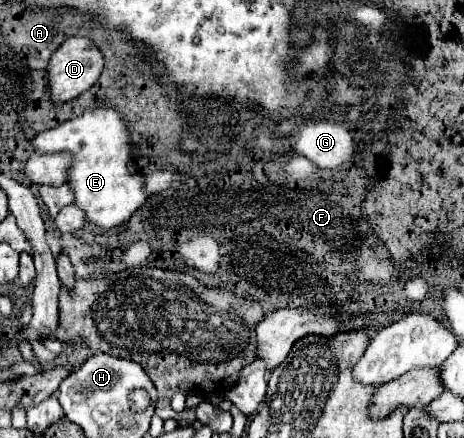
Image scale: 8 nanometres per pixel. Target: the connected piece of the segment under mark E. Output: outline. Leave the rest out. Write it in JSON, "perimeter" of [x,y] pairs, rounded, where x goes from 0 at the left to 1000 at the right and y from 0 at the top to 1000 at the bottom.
{"perimeter":[[[190,244],[172,267],[147,272],[147,276],[121,285],[108,299],[82,304],[69,317],[69,331],[86,349],[151,345],[159,354],[159,372],[147,390],[147,418],[159,432],[164,468],[177,473],[185,482],[190,500],[198,509],[207,509],[211,518],[233,523],[233,518],[250,518],[250,514],[267,509],[319,454],[319,441],[315,441],[315,427],[310,427],[310,400],[302,395],[293,363],[280,358],[280,349],[289,345],[289,331],[284,331],[284,317],[280,317],[280,299],[272,290],[272,272],[263,272],[263,263],[254,263],[254,253],[246,253],[237,244]]]}

